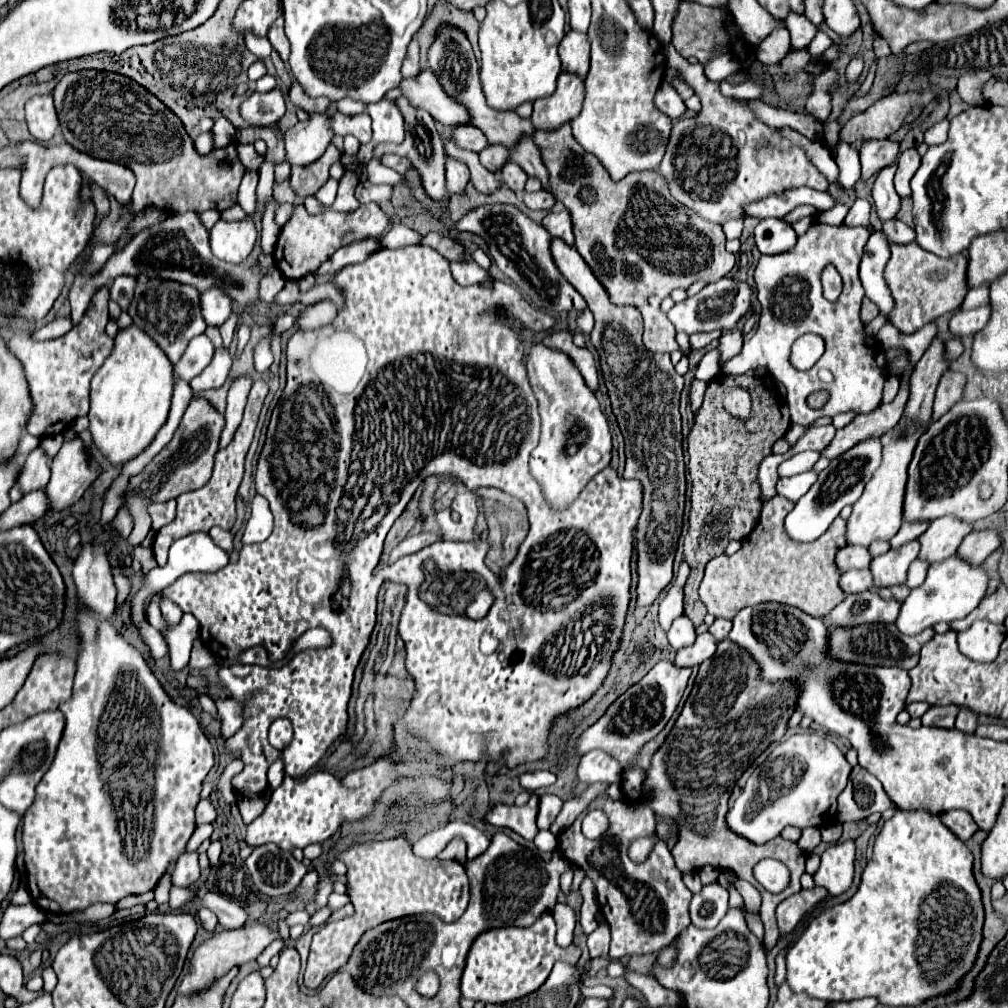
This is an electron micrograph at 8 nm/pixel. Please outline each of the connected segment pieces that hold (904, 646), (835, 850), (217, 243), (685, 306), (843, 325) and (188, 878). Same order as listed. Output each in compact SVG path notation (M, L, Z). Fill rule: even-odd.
M862 624L852 628L826 626L826 628L828 628L828 654L840 658L842 662L866 666L898 666L904 670L912 670L918 664L920 648L934 636L932 628L926 628L916 636L906 636L894 624Z
M840 842L822 854L818 872L814 874L816 886L828 890L830 896L844 894L854 878L854 842Z
M252 218L240 222L218 220L210 230L210 248L216 258L232 264L244 262L256 242L256 228Z
M722 278L718 282L708 284L696 296L686 298L686 302L676 304L668 312L668 318L670 318L670 322L674 324L676 330L682 330L686 334L712 332L712 330L730 330L750 310L750 296L752 296L752 290L748 288L746 282L738 282L734 278Z
M816 222L806 230L806 234L798 236L792 250L778 256L762 256L754 270L754 288L762 304L760 322L756 334L744 342L742 352L722 364L722 374L736 376L746 374L750 368L768 368L786 388L794 424L808 426L820 416L832 418L840 412L870 414L882 402L886 356L882 344L866 334L860 320L864 290L858 278L858 264L868 236L870 230L866 226L848 228L844 224L826 226ZM826 264L836 266L844 282L844 290L836 302L828 302L822 296L820 274ZM806 332L818 334L826 344L826 352L822 354L822 362L816 362L808 372L798 372L790 366L788 356L794 340ZM816 390L830 392L830 400L822 410L812 410L806 404L806 398Z
M188 852L182 854L176 862L176 868L172 872L172 882L174 886L192 886L200 876L200 866L198 866L198 852Z

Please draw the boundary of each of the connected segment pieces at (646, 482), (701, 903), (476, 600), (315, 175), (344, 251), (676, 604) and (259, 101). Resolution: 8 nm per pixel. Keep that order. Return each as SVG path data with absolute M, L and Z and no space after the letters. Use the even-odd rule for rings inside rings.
M554 238L550 250L562 275L580 292L590 312L594 314L594 330L590 334L590 340L602 354L602 376L612 402L612 412L618 420L626 444L624 478L640 480L644 488L642 514L636 528L640 576L638 608L650 606L672 580L672 560L682 530L686 484L678 400L684 388L684 378L676 374L670 362L670 354L652 354L646 350L646 346L642 344L642 316L638 314L638 310L634 310L632 306L610 306L602 284L594 278L594 274L590 274L590 268L586 266L586 262L582 262L582 256L574 250L574 246L566 246L566 242L558 242L558 238ZM648 472L654 472L654 478L650 478Z
M716 882L694 894L690 902L690 922L696 928L714 928L728 912L728 892Z
M480 590L478 594L474 594L466 606L466 616L472 620L480 620L488 614L490 606L494 604L494 596L490 594L490 590Z
M330 144L326 152L318 158L318 162L312 162L310 166L294 166L290 176L290 184L294 192L300 198L314 196L322 188L322 184L328 180L328 168L338 160L340 160L340 152L336 150L336 146Z
M362 240L362 242L354 242L352 246L340 248L340 250L336 250L324 264L320 264L320 268L316 270L314 276L318 276L318 278L334 276L334 274L340 272L344 266L354 264L354 262L362 262L362 260L368 258L374 250L378 250L378 242L376 242L376 240Z
M682 562L680 568L678 568L676 578L672 580L670 590L666 592L664 600L660 602L660 612L658 612L658 616L660 616L660 626L662 626L664 630L670 628L670 622L672 622L674 618L678 618L678 616L684 614L684 608L682 608L682 588L684 588L684 582L686 582L686 578L688 578L688 572L690 572L688 564Z
M278 88L260 94L254 92L242 106L240 106L240 114L246 122L250 124L258 124L258 126L270 126L276 124L286 112L286 104L284 104L284 96Z

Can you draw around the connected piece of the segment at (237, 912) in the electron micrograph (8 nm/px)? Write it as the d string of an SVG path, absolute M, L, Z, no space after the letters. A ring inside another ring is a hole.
M208 892L204 898L196 896L196 902L204 908L210 908L218 916L222 928L242 928L248 920L248 914L240 908L240 904L226 900L214 892Z

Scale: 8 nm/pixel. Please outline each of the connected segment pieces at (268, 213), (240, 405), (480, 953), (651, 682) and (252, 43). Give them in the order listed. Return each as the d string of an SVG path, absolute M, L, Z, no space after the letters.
M272 198L266 202L264 212L262 212L262 236L260 238L262 238L262 250L266 254L274 252L274 244L276 244L276 238L280 234L280 226L274 222L276 208L278 208L278 202Z
M240 376L230 384L228 398L226 398L226 412L224 412L226 424L224 424L224 430L220 434L220 448L226 448L230 444L232 436L234 436L234 432L236 432L240 420L242 420L250 386L252 386L250 376Z
M550 912L542 914L542 918L538 918L538 922L534 922L530 928L512 926L480 934L468 952L466 968L462 974L462 996L480 1000L484 1004L490 1002L502 1004L538 990L546 982L556 960L576 964L582 954L582 950L576 946L566 948L556 946L554 934L556 934L556 922Z
M658 662L638 684L628 688L614 704L610 704L606 714L582 734L578 742L578 750L586 754L592 748L598 748L614 756L622 766L630 766L636 752L648 740L652 740L672 718L682 698L682 692L686 690L688 678L690 678L690 668L678 668L672 662Z
M246 30L246 34L244 34L244 40L246 40L246 46L258 56L258 58L262 58L262 60L268 60L270 58L270 52L272 52L272 46L270 46L270 42L266 40L266 38L262 38L262 36L256 36L254 32L250 32L250 30Z

